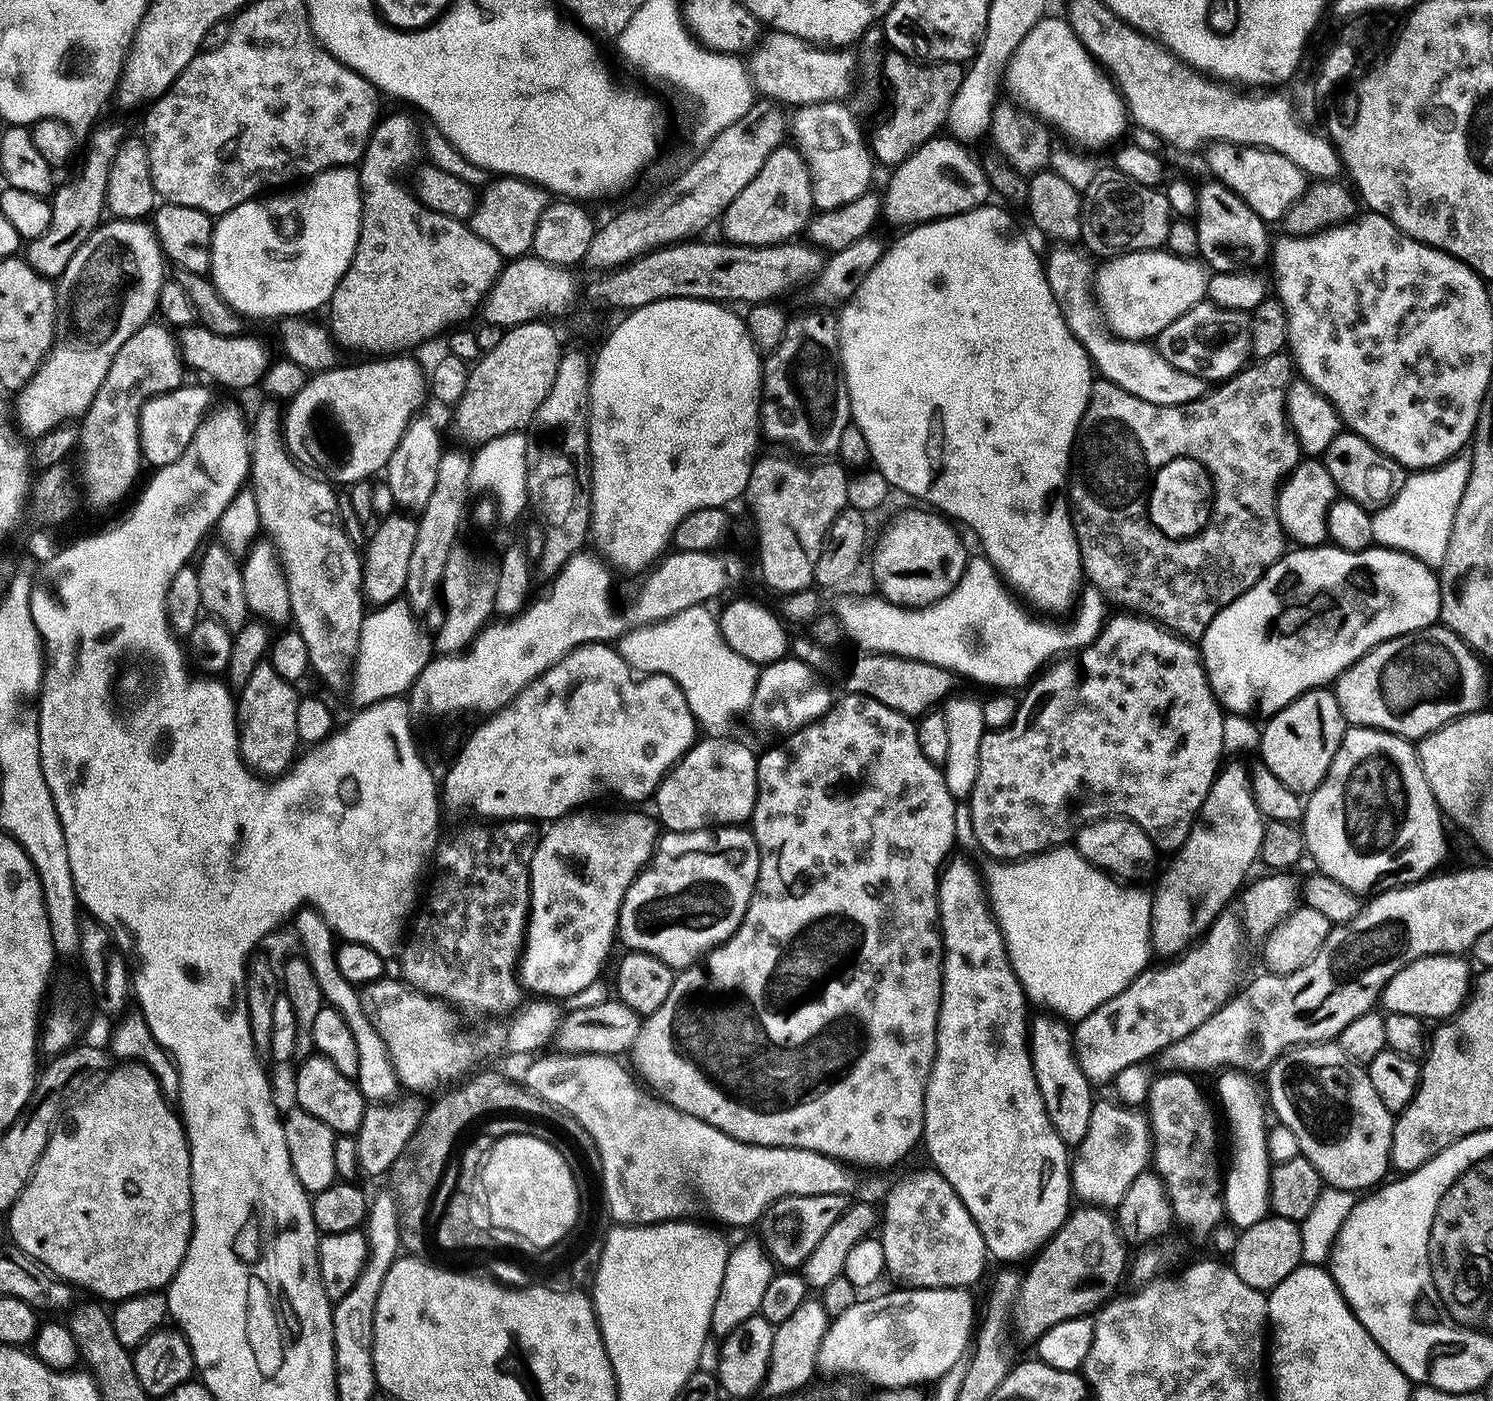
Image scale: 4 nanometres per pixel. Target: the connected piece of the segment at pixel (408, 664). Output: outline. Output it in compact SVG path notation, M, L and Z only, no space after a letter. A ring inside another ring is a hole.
M406 598L371 611L363 622L350 680L355 707L363 710L384 700L407 695L415 687L417 678L425 672L426 666L432 663L435 650L433 637L420 625Z

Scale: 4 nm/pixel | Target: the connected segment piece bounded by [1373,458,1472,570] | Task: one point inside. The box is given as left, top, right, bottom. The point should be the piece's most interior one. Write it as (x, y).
(1420, 521)

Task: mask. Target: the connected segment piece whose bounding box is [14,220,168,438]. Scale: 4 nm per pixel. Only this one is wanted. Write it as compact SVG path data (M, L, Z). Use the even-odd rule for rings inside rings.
M112 220L97 228L78 254L74 254L74 262L66 266L66 274L58 281L58 304L62 315L58 320L58 339L52 344L52 352L44 359L44 365L38 374L15 397L14 420L19 431L25 437L39 438L46 436L57 428L65 427L66 421L76 422L85 416L98 398L98 390L102 390L102 382L106 382L106 374L110 374L110 366L114 366L114 358L118 358L118 350L138 334L148 324L153 323L160 306L160 291L167 277L166 257L157 240L155 227L147 221ZM61 364L60 372L64 377L60 384L64 389L56 396L56 367ZM63 408L68 408L62 417L56 416Z

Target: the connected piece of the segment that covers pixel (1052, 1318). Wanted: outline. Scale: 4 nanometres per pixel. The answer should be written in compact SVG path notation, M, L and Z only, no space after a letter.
M1091 1206L1077 1207L1055 1236L1039 1249L1038 1255L1031 1261L1032 1269L1023 1273L1014 1313L1015 1335L1020 1335L1032 1346L1048 1331L1061 1326L1067 1320L1091 1317L1121 1291L1120 1283L1126 1280L1126 1273L1130 1268L1128 1252L1129 1245L1125 1244L1124 1237L1120 1235L1120 1225L1111 1211Z

